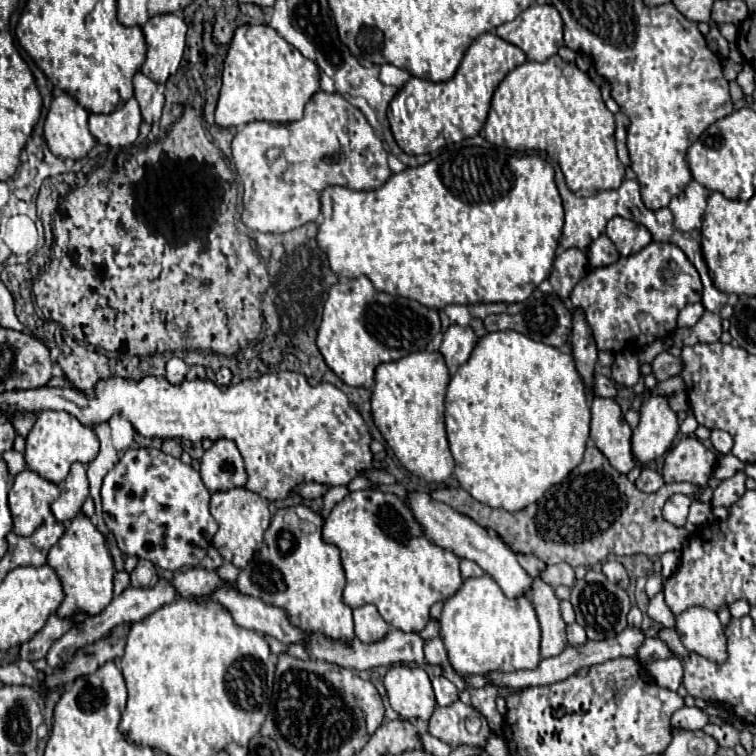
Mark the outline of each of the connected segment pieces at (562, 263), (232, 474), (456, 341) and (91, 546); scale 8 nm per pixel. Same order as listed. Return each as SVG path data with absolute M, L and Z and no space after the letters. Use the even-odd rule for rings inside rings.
M565 250L561 256L555 258L555 264L553 264L553 272L549 276L549 282L555 290L555 294L561 298L561 300L567 300L573 286L581 280L581 276L585 274L589 262L587 262L587 256L581 252L581 250Z
M215 440L201 458L201 480L211 492L227 490L233 486L243 486L247 474L243 468L243 458L231 440Z
M459 324L449 326L449 330L443 334L443 344L439 352L445 356L451 374L455 374L457 368L469 360L469 354L473 352L477 340L479 338L471 326L459 326Z
M79 512L71 522L65 534L59 538L59 542L49 550L47 564L55 568L63 582L65 600L59 606L57 614L61 618L73 616L77 610L87 612L89 616L95 616L107 608L107 604L113 600L113 578L115 567L113 558L107 550L107 542L103 534L93 526L93 522Z

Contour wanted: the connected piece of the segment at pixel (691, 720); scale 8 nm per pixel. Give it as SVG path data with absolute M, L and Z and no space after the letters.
M683 706L681 710L677 710L671 718L671 728L677 730L677 728L683 728L683 730L701 730L705 724L707 724L709 716L703 714L699 708L689 708L689 706Z

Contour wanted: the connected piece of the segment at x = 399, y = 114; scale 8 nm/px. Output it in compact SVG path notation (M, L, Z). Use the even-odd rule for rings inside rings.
M485 32L465 52L455 76L447 82L431 82L423 78L411 78L391 100L387 120L399 148L407 154L427 154L439 150L449 140L459 142L463 138L479 134L487 120L491 96L499 82L515 66L525 62L525 54L499 38L497 34Z

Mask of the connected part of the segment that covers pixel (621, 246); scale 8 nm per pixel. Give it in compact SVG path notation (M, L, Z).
M619 216L611 218L607 222L605 234L617 246L621 256L635 254L635 252L643 250L651 242L651 234L649 234L649 230L645 226L641 226L641 224L633 222L633 220L619 218Z

